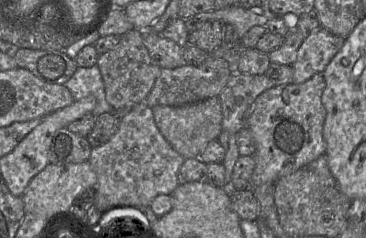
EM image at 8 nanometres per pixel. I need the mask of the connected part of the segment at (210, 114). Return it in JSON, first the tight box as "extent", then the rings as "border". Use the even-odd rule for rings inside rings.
{"extent":[152,97,222,159],"border":[[[211,97],[184,106],[155,106],[152,108],[154,120],[168,143],[185,159],[199,158],[212,140],[217,140],[222,132],[222,109],[218,97]]]}

